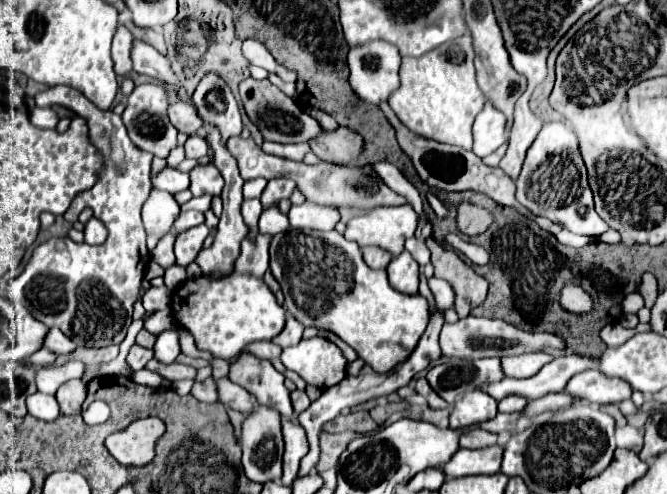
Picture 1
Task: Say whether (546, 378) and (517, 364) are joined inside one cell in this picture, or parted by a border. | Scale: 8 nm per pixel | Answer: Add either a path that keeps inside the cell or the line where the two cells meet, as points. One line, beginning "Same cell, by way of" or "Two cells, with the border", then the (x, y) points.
Two cells, with the border (504, 376), (514, 377), (515, 379), (528, 379), (529, 377), (533, 377), (533, 375), (536, 375), (547, 363), (550, 363), (555, 357)

